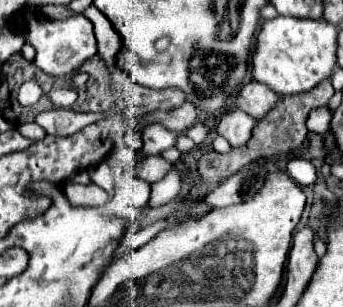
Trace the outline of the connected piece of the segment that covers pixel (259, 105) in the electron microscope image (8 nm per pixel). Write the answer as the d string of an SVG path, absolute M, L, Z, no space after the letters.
M249 82L237 94L237 108L259 120L273 108L275 100L277 94L273 90L269 90L261 82Z

